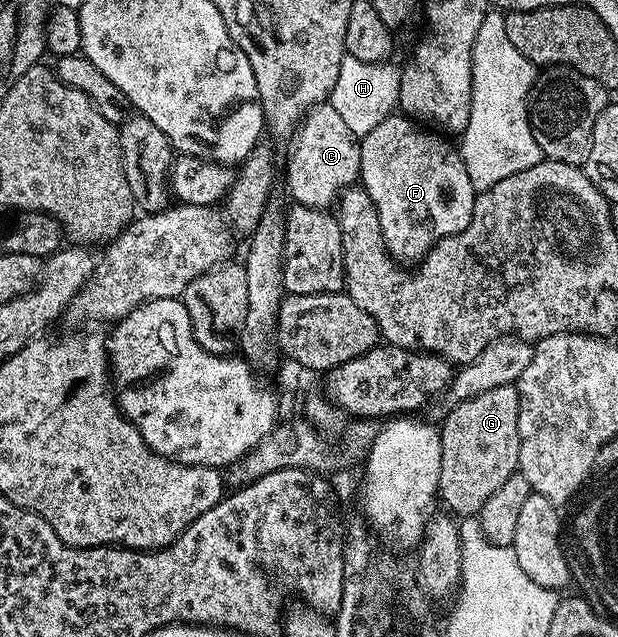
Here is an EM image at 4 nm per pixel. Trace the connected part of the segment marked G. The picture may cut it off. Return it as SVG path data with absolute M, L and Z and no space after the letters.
M516 384L495 386L495 390L483 390L483 394L475 394L463 402L453 404L446 414L445 421L439 424L439 466L440 503L446 504L448 511L457 518L473 518L495 490L518 471L519 462L519 394Z

